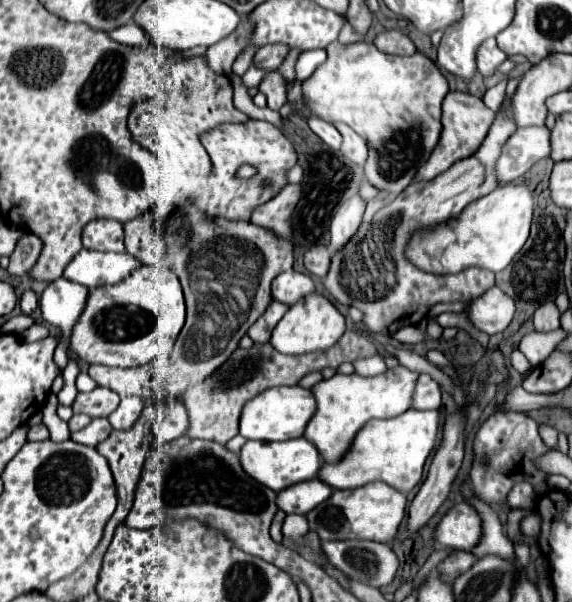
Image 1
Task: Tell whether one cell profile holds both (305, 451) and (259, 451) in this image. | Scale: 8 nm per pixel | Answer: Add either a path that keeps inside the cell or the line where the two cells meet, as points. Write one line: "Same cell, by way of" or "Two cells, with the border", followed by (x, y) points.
Same cell, by way of (298, 448), (276, 461)

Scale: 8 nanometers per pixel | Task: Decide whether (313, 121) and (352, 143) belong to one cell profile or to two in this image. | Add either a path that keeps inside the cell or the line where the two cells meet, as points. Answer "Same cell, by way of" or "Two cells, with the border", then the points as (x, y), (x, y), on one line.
Two cells, with the border (334, 123), (335, 128), (337, 128), (337, 130), (341, 133), (342, 136), (342, 146), (340, 147), (340, 149)

